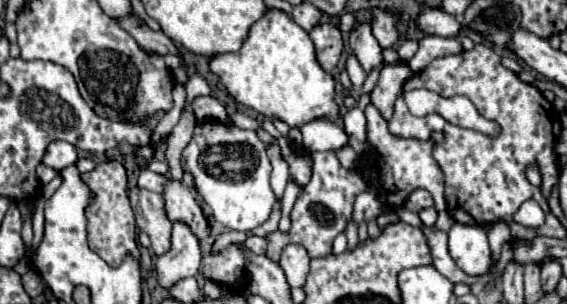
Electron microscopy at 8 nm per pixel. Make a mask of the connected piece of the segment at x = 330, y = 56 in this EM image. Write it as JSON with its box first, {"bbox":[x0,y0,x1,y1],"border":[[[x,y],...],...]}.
{"bbox":[309,24,343,72],"border":[[[319,24],[315,30],[309,32],[309,38],[313,40],[317,62],[325,72],[331,72],[341,56],[343,50],[343,40],[341,32],[335,24]]]}

